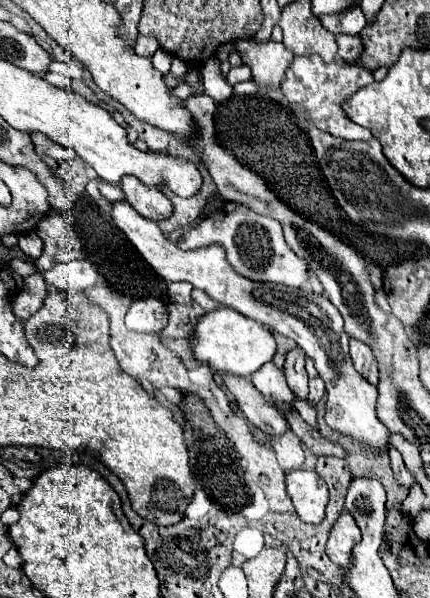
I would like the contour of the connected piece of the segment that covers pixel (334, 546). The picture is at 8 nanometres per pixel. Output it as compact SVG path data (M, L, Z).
M345 510L329 534L327 556L331 558L333 564L347 570L351 566L351 550L355 544L359 544L359 540L361 540L359 526L355 524L353 516Z

